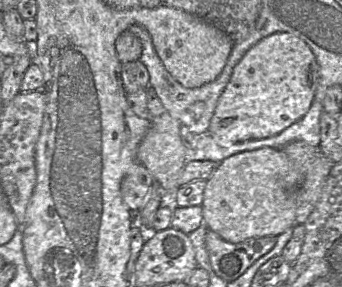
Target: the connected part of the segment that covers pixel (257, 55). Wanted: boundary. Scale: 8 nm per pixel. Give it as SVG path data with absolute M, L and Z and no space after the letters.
M287 32L273 33L251 47L233 68L208 133L220 145L275 136L301 119L312 103L319 66L306 42Z

